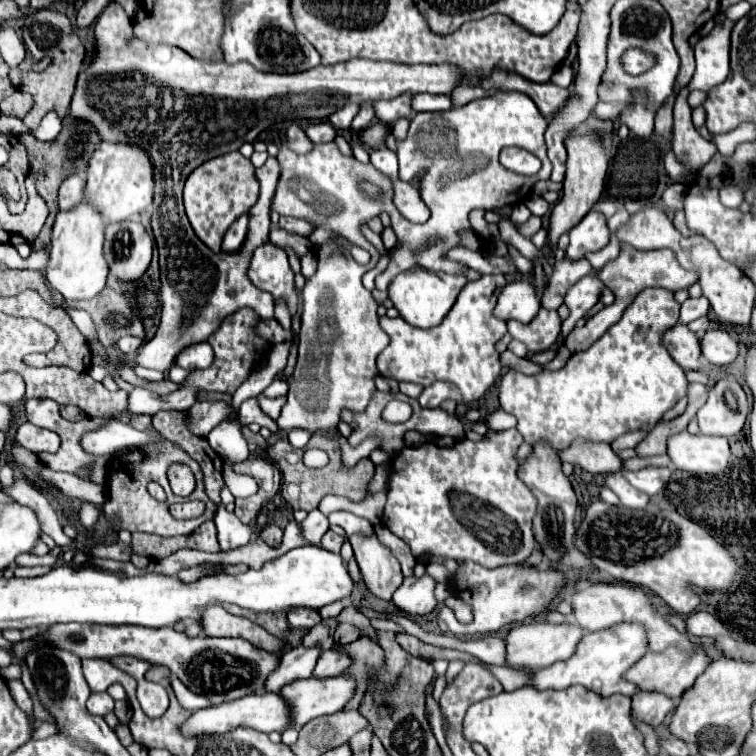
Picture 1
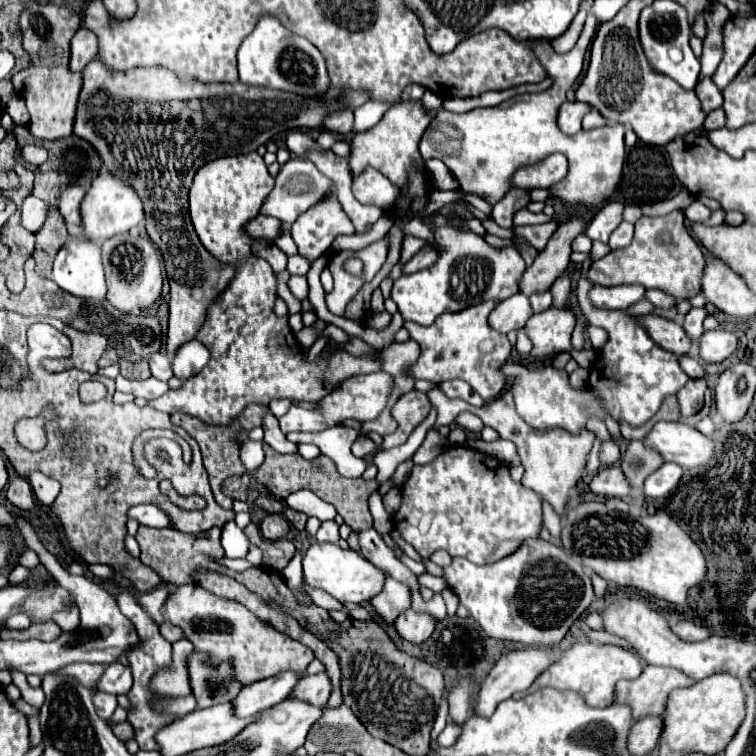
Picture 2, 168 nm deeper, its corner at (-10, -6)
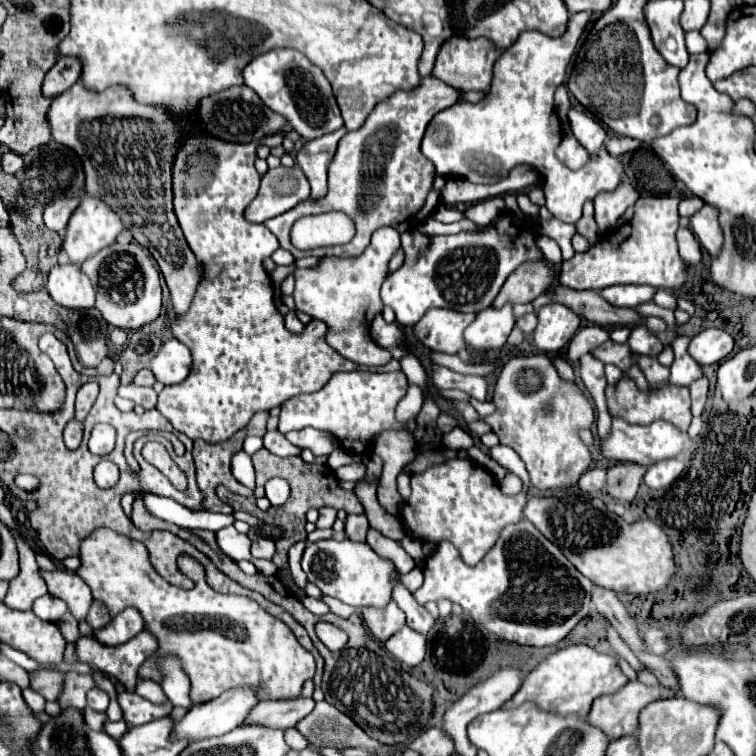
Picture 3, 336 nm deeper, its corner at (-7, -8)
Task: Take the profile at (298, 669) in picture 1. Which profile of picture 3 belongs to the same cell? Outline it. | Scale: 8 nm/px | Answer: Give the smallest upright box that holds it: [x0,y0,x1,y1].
[173,687,259,741]

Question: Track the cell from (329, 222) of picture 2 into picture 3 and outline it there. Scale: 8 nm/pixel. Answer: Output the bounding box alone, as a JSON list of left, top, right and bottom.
[297,127,347,201]

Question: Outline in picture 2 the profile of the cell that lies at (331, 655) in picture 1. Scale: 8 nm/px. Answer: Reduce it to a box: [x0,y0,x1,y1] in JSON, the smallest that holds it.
[288,673,330,707]

